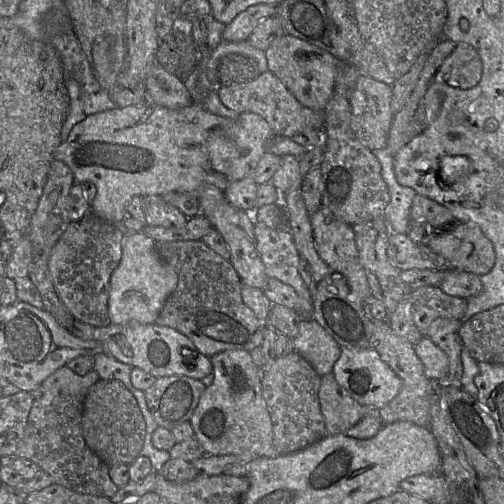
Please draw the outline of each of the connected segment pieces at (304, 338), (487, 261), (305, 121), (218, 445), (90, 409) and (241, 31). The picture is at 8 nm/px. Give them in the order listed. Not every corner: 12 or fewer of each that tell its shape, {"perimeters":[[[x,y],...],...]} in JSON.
{"perimeters":[[[301,319],[292,341],[320,377],[341,348],[315,320]],[[453,222],[427,242],[448,267],[487,274],[491,242]],[[269,70],[215,88],[238,114],[262,117],[275,136],[323,130],[322,111],[303,106]],[[246,350],[210,357],[190,419],[207,455],[246,477],[275,458],[261,370]],[[120,381],[83,400],[82,437],[107,467],[141,455],[145,428]],[[256,4],[238,14],[222,41],[247,41],[277,5]]]}

